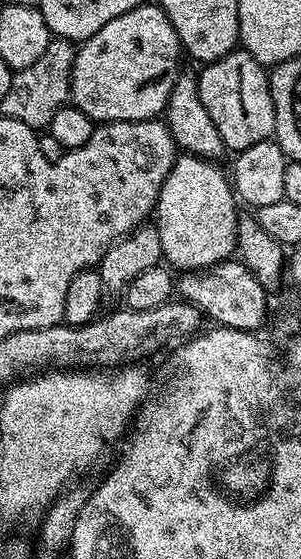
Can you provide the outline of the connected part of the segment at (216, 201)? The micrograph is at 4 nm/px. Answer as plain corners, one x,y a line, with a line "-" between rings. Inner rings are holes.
182,154
175,159
174,168
168,174
168,178
164,178
164,186
158,195
156,227
160,234
162,255
171,269
201,270
210,268
221,260
231,259
235,255
240,208
236,203
236,193
232,187
231,177
227,173
225,176
218,167
219,165
213,161

